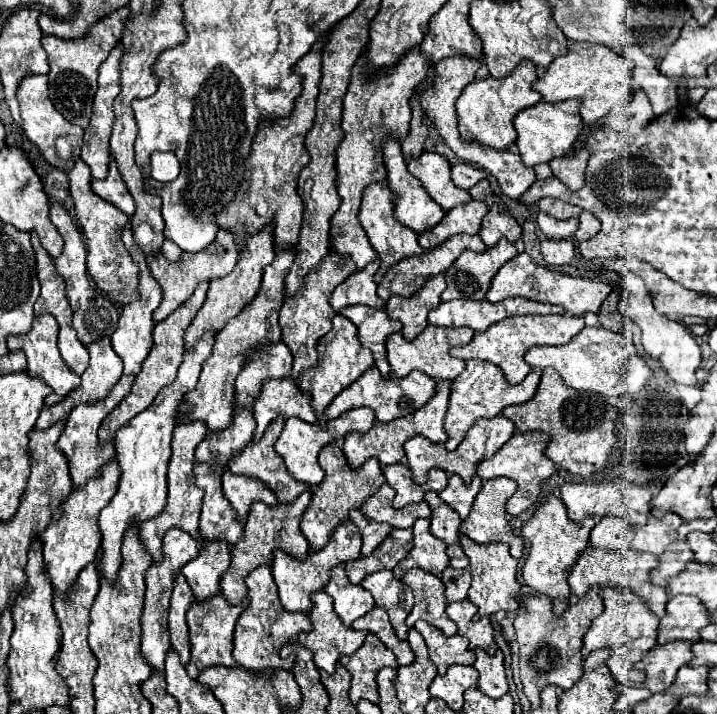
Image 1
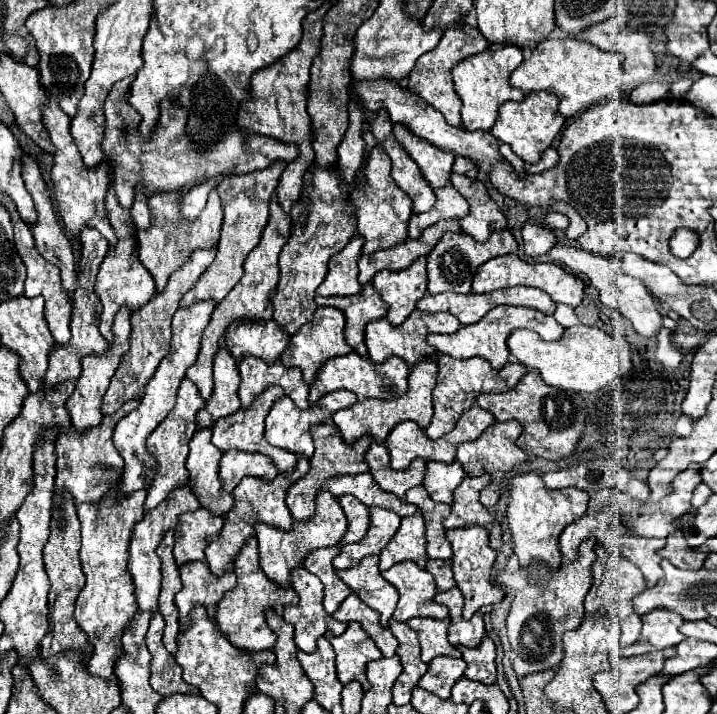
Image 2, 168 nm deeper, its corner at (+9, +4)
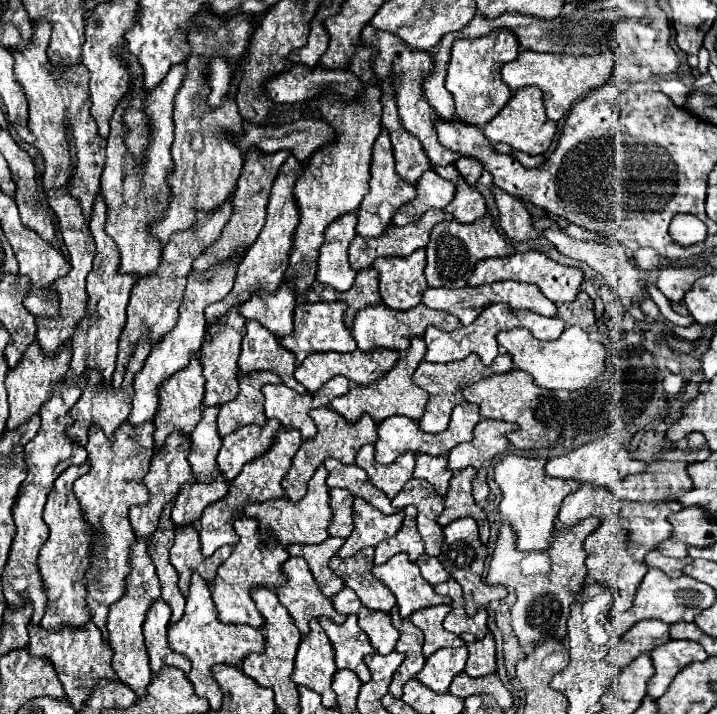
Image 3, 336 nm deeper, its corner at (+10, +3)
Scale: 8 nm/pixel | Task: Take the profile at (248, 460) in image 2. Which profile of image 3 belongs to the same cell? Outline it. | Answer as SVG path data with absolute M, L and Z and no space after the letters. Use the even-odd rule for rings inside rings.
M267 420L267 424L261 428L245 426L225 436L217 456L217 464L227 484L231 484L241 474L247 462L263 456L275 444L277 430L277 420Z

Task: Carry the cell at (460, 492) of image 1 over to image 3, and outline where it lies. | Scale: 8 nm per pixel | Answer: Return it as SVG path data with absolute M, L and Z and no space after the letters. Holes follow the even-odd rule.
M419 454L413 476L427 480L429 484L433 484L433 488L437 490L439 496L445 496L453 472L447 466L447 456L435 458L435 456L429 456L429 454Z

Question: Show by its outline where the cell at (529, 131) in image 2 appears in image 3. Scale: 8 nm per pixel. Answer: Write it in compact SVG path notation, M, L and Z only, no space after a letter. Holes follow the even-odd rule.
M535 86L531 88L523 88L517 90L511 100L507 102L507 106L503 108L503 112L499 112L489 124L483 126L485 136L495 144L495 142L505 142L509 144L513 150L525 152L529 156L535 154L545 154L555 138L557 132L557 122L549 120L545 114L545 106L543 106L543 92Z

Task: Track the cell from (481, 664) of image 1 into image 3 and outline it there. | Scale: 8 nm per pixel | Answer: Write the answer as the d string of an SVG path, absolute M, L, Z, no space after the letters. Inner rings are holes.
M487 632L487 636L483 640L477 640L473 634L463 634L461 638L463 638L465 646L469 648L469 660L465 666L465 674L469 674L471 678L493 674L497 670L493 634Z

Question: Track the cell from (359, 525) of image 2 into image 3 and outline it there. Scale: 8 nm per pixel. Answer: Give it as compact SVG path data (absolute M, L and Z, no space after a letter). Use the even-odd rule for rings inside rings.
M331 488L331 508L333 508L333 520L329 526L331 536L349 538L353 532L353 494L345 488Z

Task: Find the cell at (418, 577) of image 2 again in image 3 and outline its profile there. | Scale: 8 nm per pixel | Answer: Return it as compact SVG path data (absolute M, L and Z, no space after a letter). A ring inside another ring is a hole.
M395 554L383 566L373 566L373 574L395 594L401 618L409 618L413 612L417 612L421 608L431 608L431 606L437 606L437 604L449 604L449 596L437 596L433 586L421 576L417 564L409 562L409 558L405 554Z

